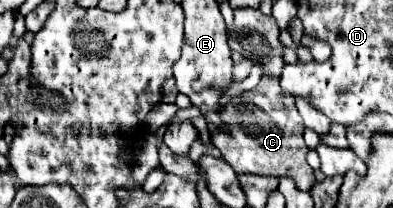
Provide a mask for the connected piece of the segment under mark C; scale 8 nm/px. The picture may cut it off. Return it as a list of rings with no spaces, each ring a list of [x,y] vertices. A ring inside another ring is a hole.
[[[273,83],[271,87],[261,85],[259,89],[243,93],[243,99],[241,99],[239,105],[235,105],[235,95],[233,95],[227,101],[225,111],[221,113],[221,121],[225,123],[225,131],[221,131],[221,127],[217,127],[213,131],[211,143],[223,153],[223,159],[235,169],[235,173],[291,177],[297,183],[297,187],[301,187],[301,191],[309,191],[313,187],[313,183],[317,183],[317,181],[315,181],[313,169],[307,163],[307,151],[309,149],[307,149],[305,141],[303,141],[303,121],[299,116],[299,111],[293,105],[293,97],[291,97],[291,103],[287,101],[287,97],[291,97],[291,95],[281,91],[281,87],[277,83]]]

